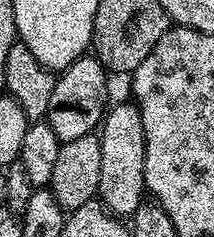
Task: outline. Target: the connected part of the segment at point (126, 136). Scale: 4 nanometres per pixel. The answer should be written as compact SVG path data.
M111 104L105 110L100 122L100 187L97 200L106 206L106 210L115 218L130 219L147 196L144 179L144 125L140 119L138 106Z

